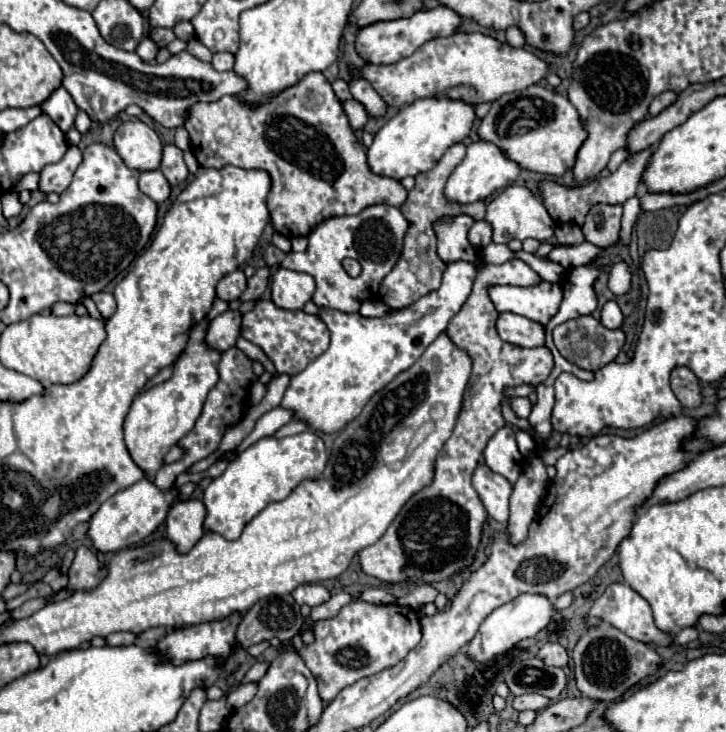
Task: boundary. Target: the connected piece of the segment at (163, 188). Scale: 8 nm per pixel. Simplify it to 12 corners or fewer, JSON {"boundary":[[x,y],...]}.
{"boundary":[[160,170],[140,174],[140,190],[162,204],[170,184]]}

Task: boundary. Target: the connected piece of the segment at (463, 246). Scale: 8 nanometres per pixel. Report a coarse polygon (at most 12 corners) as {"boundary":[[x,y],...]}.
{"boundary":[[456,216],[434,226],[444,264],[478,262],[468,240],[474,220]]}

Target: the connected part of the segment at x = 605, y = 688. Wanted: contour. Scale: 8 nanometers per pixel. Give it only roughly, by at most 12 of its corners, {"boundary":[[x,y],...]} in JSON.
{"boundary":[[600,622],[572,658],[578,690],[620,700],[656,674],[652,646]]}

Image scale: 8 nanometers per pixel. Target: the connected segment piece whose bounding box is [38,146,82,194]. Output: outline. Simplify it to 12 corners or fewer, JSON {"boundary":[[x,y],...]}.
{"boundary":[[68,146],[60,162],[40,172],[40,192],[64,192],[82,164],[82,150]]}

